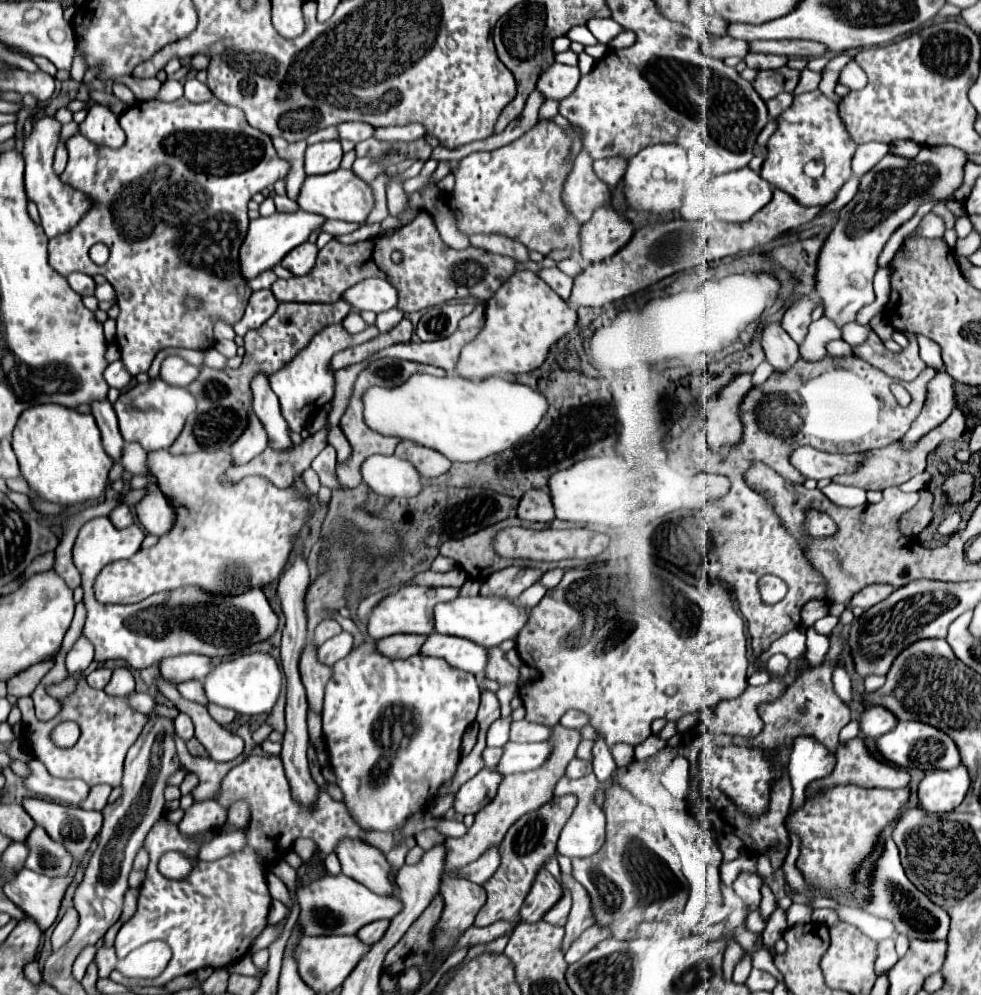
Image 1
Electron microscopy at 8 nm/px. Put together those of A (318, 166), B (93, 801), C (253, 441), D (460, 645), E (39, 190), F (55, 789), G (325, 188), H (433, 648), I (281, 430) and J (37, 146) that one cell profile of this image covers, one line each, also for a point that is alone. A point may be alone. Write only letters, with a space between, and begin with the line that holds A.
A
B
C
D H
E J
F
G
I

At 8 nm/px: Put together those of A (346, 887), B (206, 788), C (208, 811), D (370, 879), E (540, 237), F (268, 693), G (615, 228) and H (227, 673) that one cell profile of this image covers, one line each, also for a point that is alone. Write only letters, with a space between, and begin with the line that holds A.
A
B
C
D
E
F H
G

